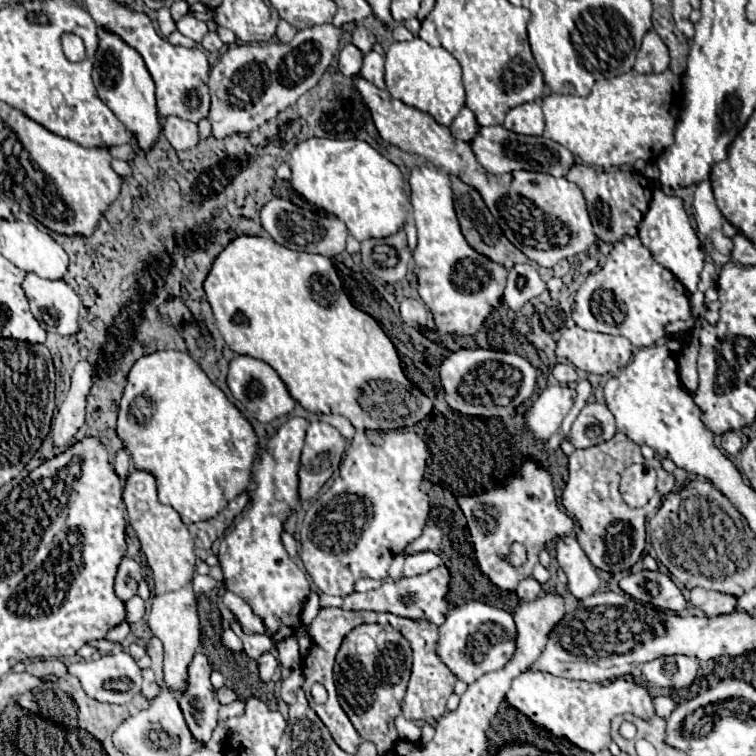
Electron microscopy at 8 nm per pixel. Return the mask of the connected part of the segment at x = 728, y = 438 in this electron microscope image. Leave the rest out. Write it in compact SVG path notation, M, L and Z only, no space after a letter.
M726 432L722 436L722 450L728 452L728 454L732 454L732 456L736 456L742 450L742 440L738 438L736 432Z

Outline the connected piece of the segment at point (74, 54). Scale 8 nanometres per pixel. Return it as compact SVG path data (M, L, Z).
M64 34L62 36L62 50L70 62L82 62L86 58L84 42L76 34Z

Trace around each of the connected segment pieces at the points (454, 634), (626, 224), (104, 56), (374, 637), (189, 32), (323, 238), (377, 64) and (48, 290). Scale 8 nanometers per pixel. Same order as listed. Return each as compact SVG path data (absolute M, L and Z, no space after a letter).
M470 600L446 612L446 622L438 626L436 652L458 680L472 684L486 672L498 670L506 664L506 660L514 652L514 638L516 638L516 628L512 614L492 608L478 600Z
M576 164L570 168L566 178L582 190L588 204L590 220L594 226L594 234L598 240L606 244L616 244L626 235L638 235L638 225L649 209L649 202L645 197L643 187L637 180L635 171L617 169L607 173L600 168Z
M98 30L98 36L100 36L100 44L92 70L92 80L98 90L98 96L126 126L126 130L130 130L130 134L136 138L138 148L150 150L158 142L158 136L162 132L160 116L156 110L152 76L144 66L142 56L136 50L132 50L128 44L124 44L116 34Z
M360 624L342 642L336 656L336 688L340 706L354 724L362 740L376 744L380 754L386 754L400 740L394 718L400 714L400 704L410 678L412 650L404 636L390 624Z
M186 14L186 16L182 16L182 18L178 20L178 30L180 30L184 36L192 38L194 42L200 42L200 40L204 38L204 34L208 32L208 26L206 26L204 22L196 20L192 14Z
M272 198L260 212L262 216L262 226L264 230L282 246L290 250L300 250L300 252L312 252L312 254L322 254L322 256L338 256L346 250L346 236L348 228L344 222L340 222L336 216L330 214L316 214L312 210L298 208L290 200L282 198Z
M368 52L364 56L364 66L360 70L360 76L366 78L368 82L372 82L376 88L384 90L386 84L384 84L384 56L378 54L378 52Z
M30 272L24 280L24 292L34 318L46 332L70 336L78 330L80 298L66 282L44 280Z

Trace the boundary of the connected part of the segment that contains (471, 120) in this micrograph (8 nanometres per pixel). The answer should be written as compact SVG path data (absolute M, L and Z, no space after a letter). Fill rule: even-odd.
M462 108L462 110L460 110L460 114L454 118L454 122L452 122L450 130L452 130L454 138L464 140L464 142L472 142L472 140L474 140L474 136L478 134L480 126L478 126L478 122L476 122L474 112L472 112L470 108Z

